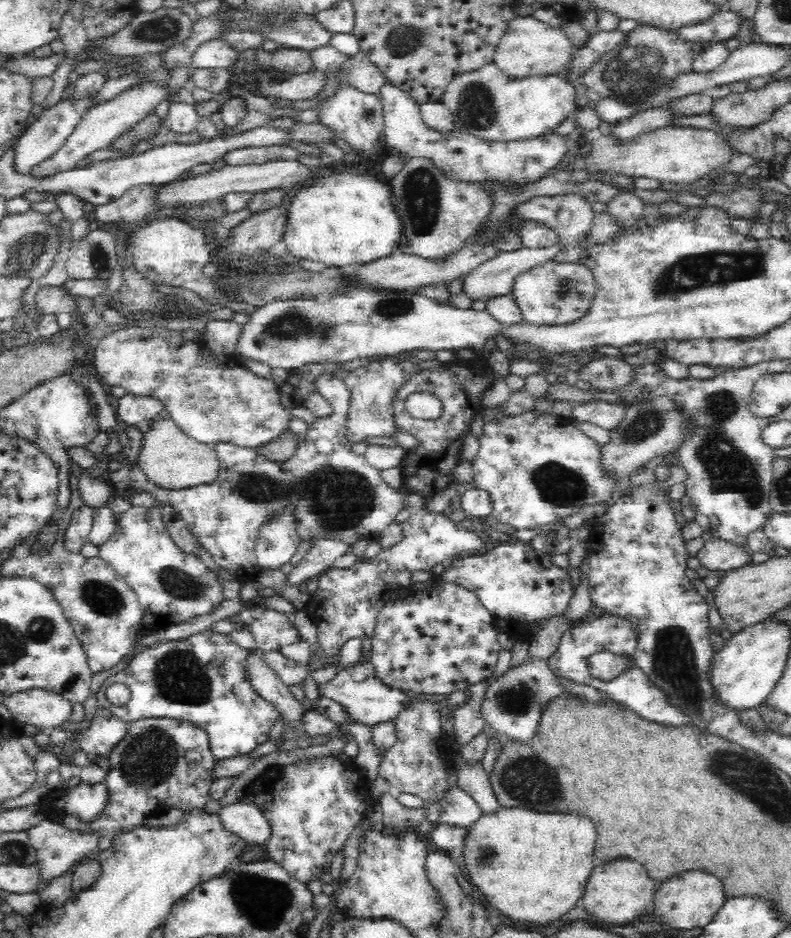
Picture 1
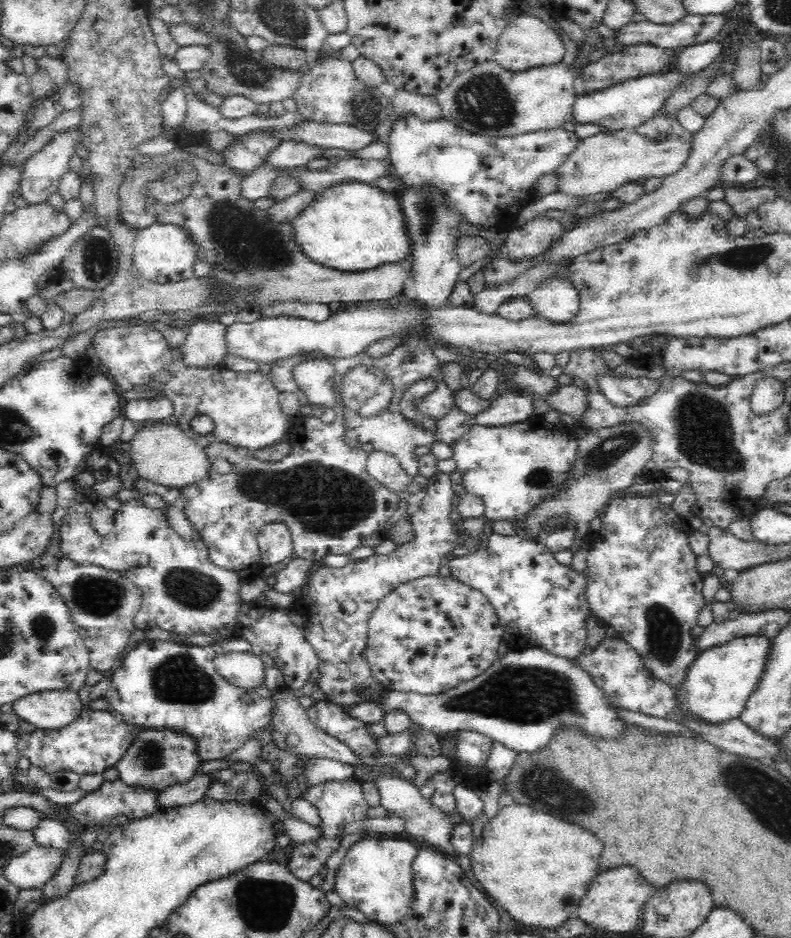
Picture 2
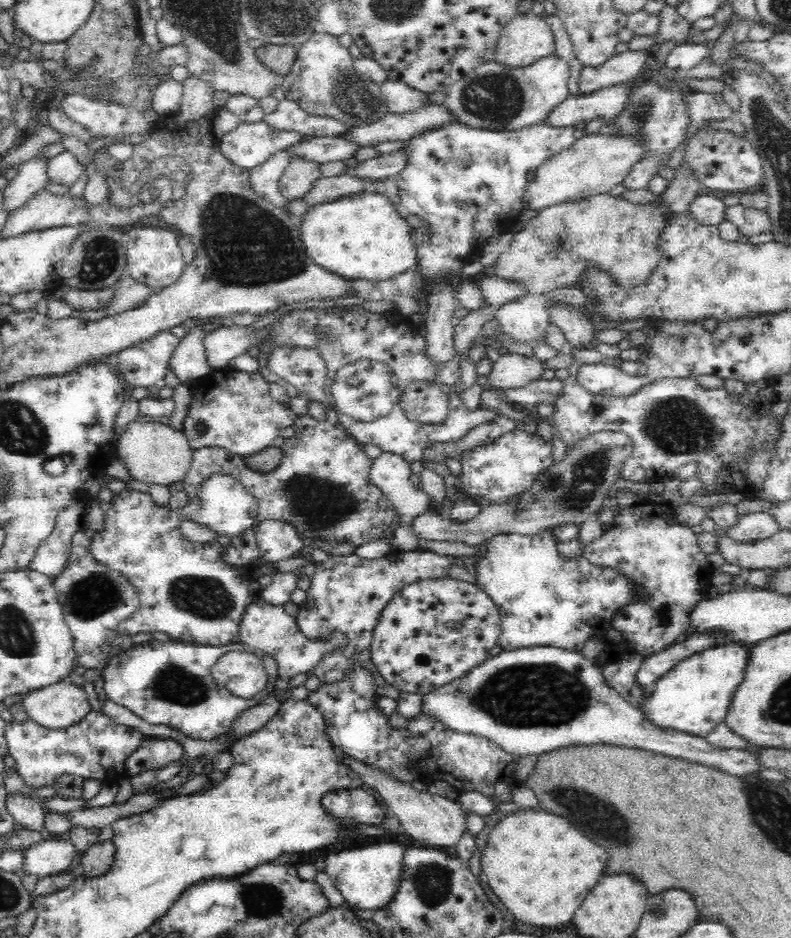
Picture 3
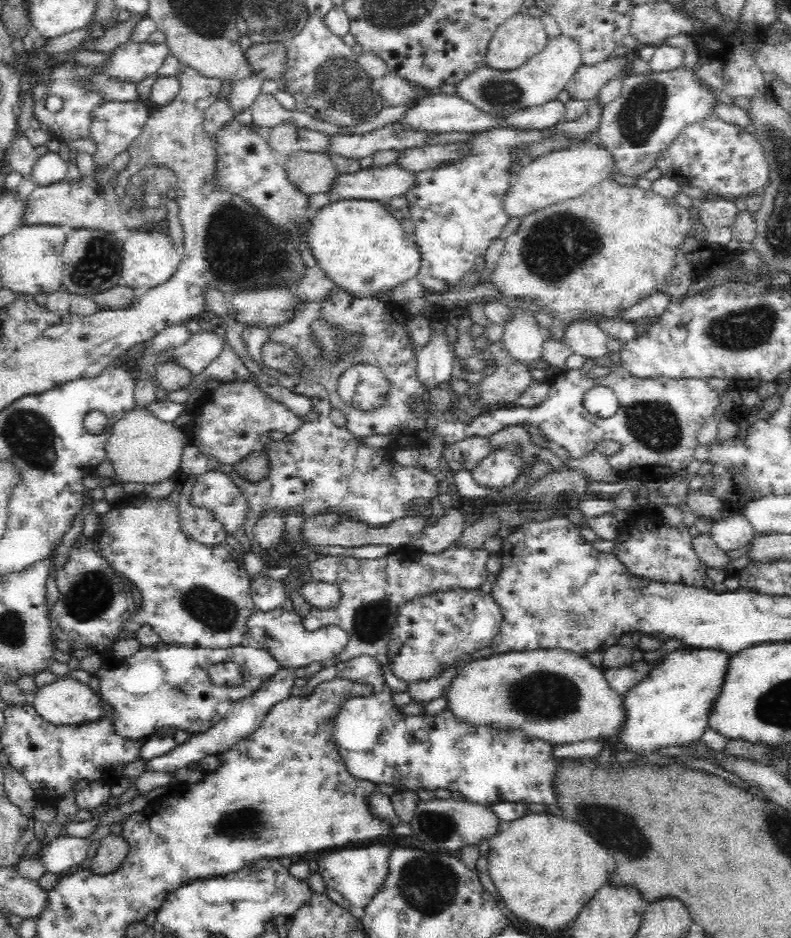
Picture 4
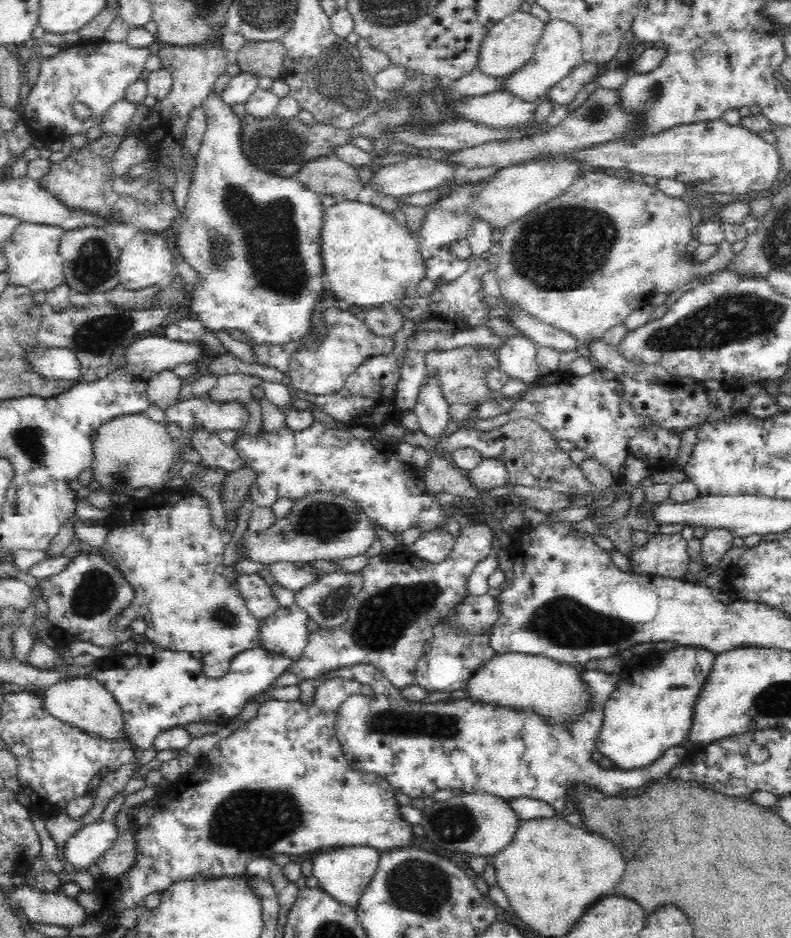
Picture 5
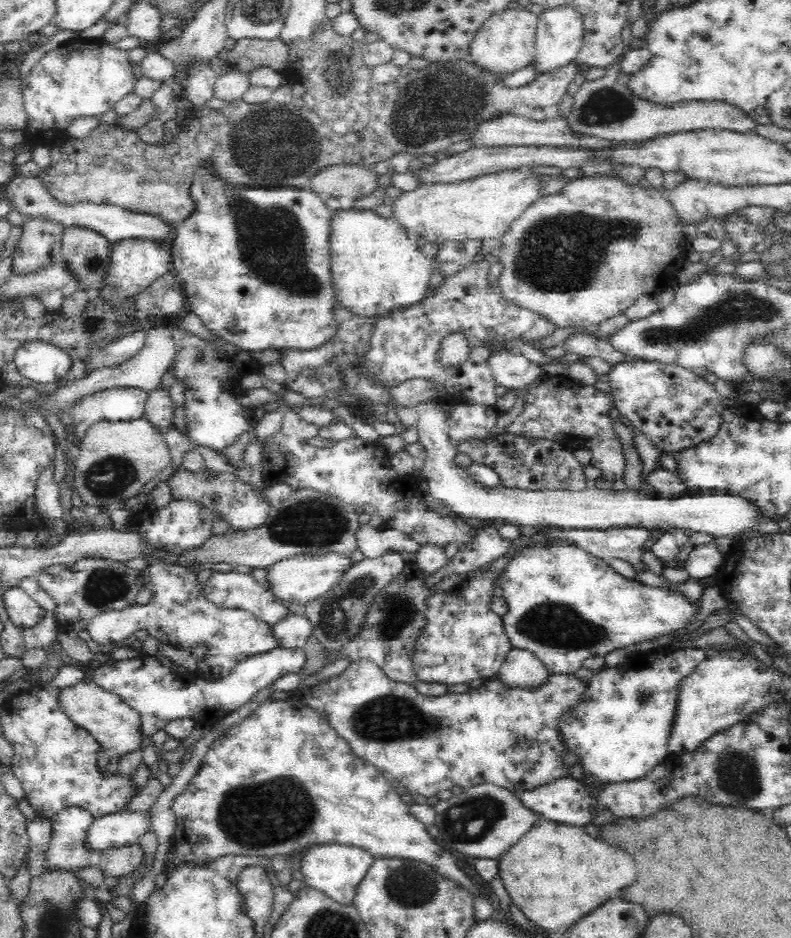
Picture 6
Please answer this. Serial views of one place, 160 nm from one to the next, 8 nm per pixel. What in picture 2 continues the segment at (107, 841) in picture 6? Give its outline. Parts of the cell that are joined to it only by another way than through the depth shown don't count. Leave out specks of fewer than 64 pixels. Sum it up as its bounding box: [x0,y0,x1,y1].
[2,845,64,890]

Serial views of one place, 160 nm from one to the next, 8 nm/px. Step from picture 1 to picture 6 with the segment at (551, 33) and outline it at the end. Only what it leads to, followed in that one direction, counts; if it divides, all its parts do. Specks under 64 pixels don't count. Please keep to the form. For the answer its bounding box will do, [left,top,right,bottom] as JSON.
[469,8,537,74]

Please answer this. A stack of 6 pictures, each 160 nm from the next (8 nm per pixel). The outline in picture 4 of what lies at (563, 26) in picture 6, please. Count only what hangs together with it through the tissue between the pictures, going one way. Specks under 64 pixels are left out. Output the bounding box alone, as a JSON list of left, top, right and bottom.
[456,34,582,115]

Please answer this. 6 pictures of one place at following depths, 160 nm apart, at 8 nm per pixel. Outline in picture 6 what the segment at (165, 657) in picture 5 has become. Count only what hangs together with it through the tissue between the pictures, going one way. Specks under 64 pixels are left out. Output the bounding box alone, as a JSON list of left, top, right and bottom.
[93,647,306,736]

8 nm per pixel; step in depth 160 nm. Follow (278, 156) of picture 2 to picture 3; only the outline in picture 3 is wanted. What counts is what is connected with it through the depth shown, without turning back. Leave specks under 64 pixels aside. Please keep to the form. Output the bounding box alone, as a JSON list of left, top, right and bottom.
[290,136,364,164]

